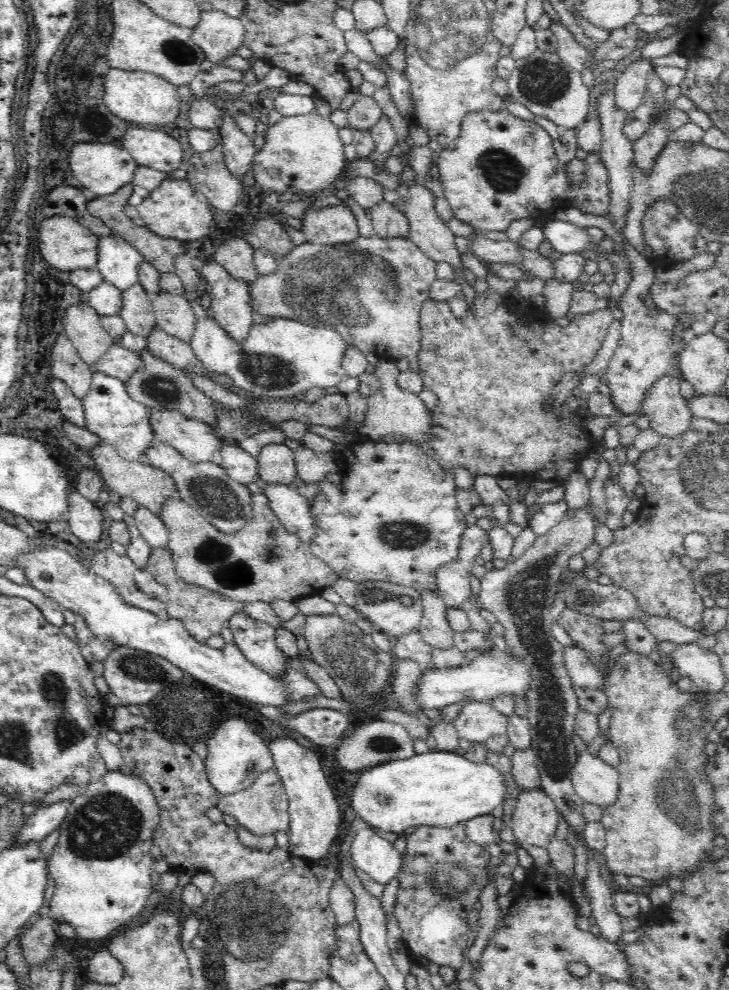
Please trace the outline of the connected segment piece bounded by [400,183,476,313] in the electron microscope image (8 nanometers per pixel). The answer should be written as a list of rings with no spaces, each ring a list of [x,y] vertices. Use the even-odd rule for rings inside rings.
[[[415,183],[408,187],[408,193],[402,196],[400,203],[402,204],[402,211],[409,222],[409,240],[415,242],[430,259],[437,263],[448,262],[454,267],[454,271],[457,274],[455,279],[460,283],[462,294],[465,295],[468,304],[468,313],[471,313],[476,292],[461,274],[464,267],[462,266],[462,261],[460,261],[460,253],[454,244],[455,235],[448,229],[447,222],[442,220],[435,211],[436,198],[433,193],[427,187]]]

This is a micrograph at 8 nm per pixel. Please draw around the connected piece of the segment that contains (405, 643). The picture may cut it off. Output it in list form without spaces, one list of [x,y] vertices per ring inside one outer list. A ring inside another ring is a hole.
[[[408,632],[400,638],[393,639],[392,655],[395,661],[415,660],[424,669],[424,672],[432,669],[432,650],[419,632]]]

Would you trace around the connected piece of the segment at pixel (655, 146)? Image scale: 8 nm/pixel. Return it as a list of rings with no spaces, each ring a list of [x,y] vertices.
[[[666,112],[658,116],[658,122],[652,124],[642,138],[633,142],[633,164],[643,172],[650,174],[654,160],[658,158],[658,154],[662,152],[664,144],[667,144],[667,138],[670,134],[668,128],[665,128]]]

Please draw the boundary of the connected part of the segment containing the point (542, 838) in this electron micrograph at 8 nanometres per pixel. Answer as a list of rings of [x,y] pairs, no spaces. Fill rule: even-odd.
[[[528,789],[517,796],[508,824],[521,844],[547,848],[558,822],[560,813],[550,797],[541,789]]]

